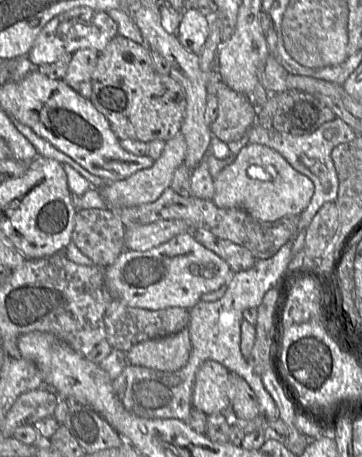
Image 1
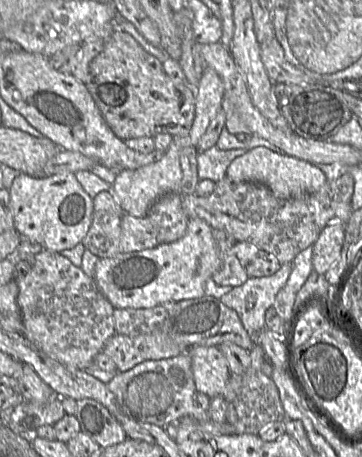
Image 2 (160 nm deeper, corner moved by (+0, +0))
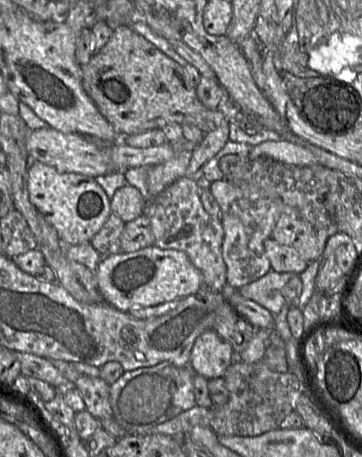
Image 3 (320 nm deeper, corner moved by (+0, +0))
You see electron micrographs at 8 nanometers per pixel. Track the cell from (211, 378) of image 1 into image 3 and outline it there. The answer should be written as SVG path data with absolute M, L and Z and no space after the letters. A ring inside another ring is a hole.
M206 330L194 341L189 365L195 374L207 380L223 377L232 362L233 349L230 343L220 337L215 330Z

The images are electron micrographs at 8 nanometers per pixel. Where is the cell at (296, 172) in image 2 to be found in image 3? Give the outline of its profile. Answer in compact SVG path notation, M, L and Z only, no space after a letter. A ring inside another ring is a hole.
M285 139L266 141L255 145L251 148L248 156L251 159L266 156L276 161L296 166L312 166L318 164L316 157L309 149Z

